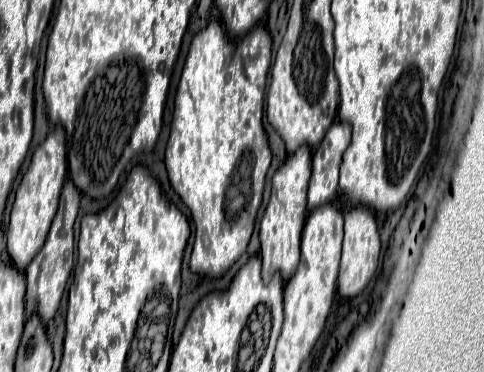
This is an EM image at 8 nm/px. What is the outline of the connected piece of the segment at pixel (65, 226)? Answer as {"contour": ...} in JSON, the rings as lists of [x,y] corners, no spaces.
{"contour":[[[67,178],[61,190],[59,210],[57,210],[57,216],[53,218],[45,246],[26,269],[25,313],[27,317],[39,314],[43,322],[49,322],[59,308],[65,284],[73,270],[73,224],[75,224],[77,212],[79,212],[79,190]]]}

